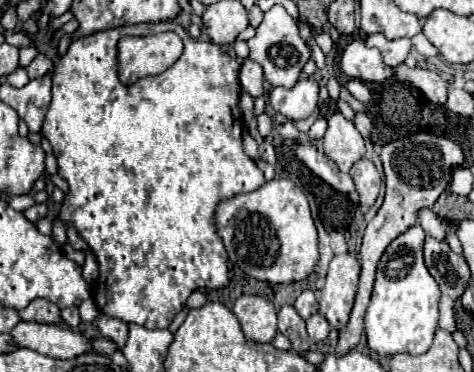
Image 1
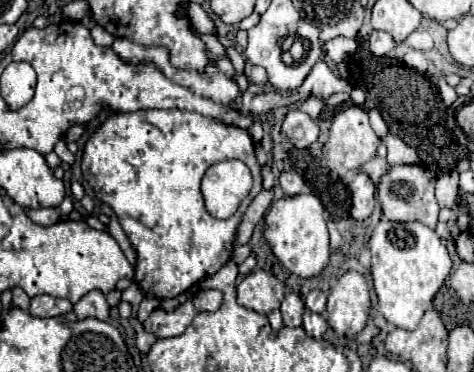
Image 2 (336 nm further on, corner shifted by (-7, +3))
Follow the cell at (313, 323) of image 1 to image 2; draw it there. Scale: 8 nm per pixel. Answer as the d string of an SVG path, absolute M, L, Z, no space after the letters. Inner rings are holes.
M306 310L306 312L304 312L304 324L302 324L302 328L304 328L304 332L306 332L308 336L312 336L312 338L316 338L316 340L322 340L322 334L326 332L328 324L326 324L326 320L324 320L320 314Z

